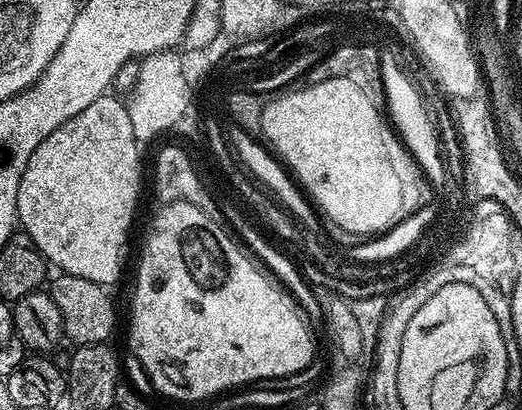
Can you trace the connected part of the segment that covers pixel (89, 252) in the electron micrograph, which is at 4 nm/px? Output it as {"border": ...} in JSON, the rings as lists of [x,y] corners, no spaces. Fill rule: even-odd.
{"border":[[[105,94],[99,96],[94,102],[90,102],[90,106],[86,106],[86,110],[82,110],[82,114],[74,114],[74,118],[70,118],[62,126],[58,126],[58,130],[54,130],[54,134],[47,136],[38,146],[38,150],[34,150],[34,154],[30,154],[30,162],[26,162],[26,170],[22,174],[22,182],[18,186],[16,214],[23,235],[30,237],[32,247],[51,267],[53,264],[54,267],[60,268],[56,270],[65,276],[86,278],[90,282],[105,286],[111,286],[119,278],[120,271],[124,268],[124,243],[128,240],[128,231],[131,230],[132,219],[136,216],[136,203],[140,200],[140,148],[141,145],[134,138],[134,126],[130,126],[130,114],[125,101],[123,99],[115,100],[112,94]]]}

